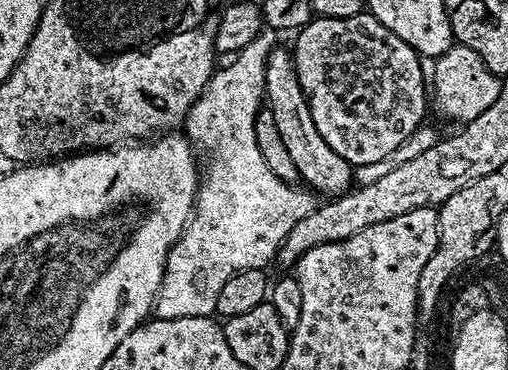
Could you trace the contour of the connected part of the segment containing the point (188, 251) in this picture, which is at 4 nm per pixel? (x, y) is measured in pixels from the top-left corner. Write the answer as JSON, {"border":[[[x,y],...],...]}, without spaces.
{"border":[[[262,32],[255,40],[238,50],[230,61],[234,61],[230,66],[214,71],[205,91],[187,112],[183,133],[194,151],[201,153],[202,150],[209,157],[209,163],[203,166],[197,187],[197,200],[193,204],[189,223],[185,225],[181,239],[169,249],[165,261],[163,280],[155,303],[155,314],[158,318],[210,317],[217,309],[219,292],[225,281],[238,270],[268,267],[268,262],[272,263],[276,259],[277,250],[283,244],[287,232],[291,232],[291,228],[295,228],[295,224],[299,224],[299,220],[303,220],[303,216],[307,216],[315,208],[314,195],[308,189],[284,183],[271,172],[259,152],[255,138],[256,116],[263,107],[265,97],[265,65],[269,59],[269,51],[278,45],[277,38],[276,33]]]}

